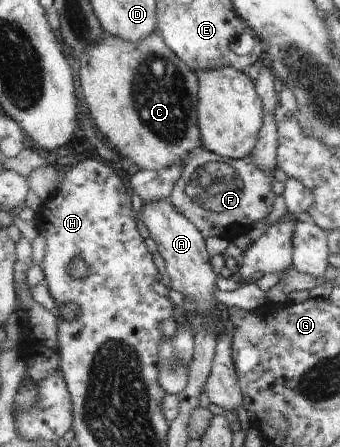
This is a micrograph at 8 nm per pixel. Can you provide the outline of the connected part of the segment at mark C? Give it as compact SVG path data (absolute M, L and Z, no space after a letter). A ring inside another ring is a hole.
M159 34L151 35L150 38L138 43L132 43L114 36L106 35L94 47L89 47L88 51L79 58L80 70L79 78L83 91L84 102L87 104L90 115L100 132L109 141L111 147L121 158L128 163L135 163L140 170L161 170L173 165L186 165L187 160L201 148L204 144L202 133L198 125L198 104L200 93L200 80L197 73L193 72L171 49L167 46L163 37Z

